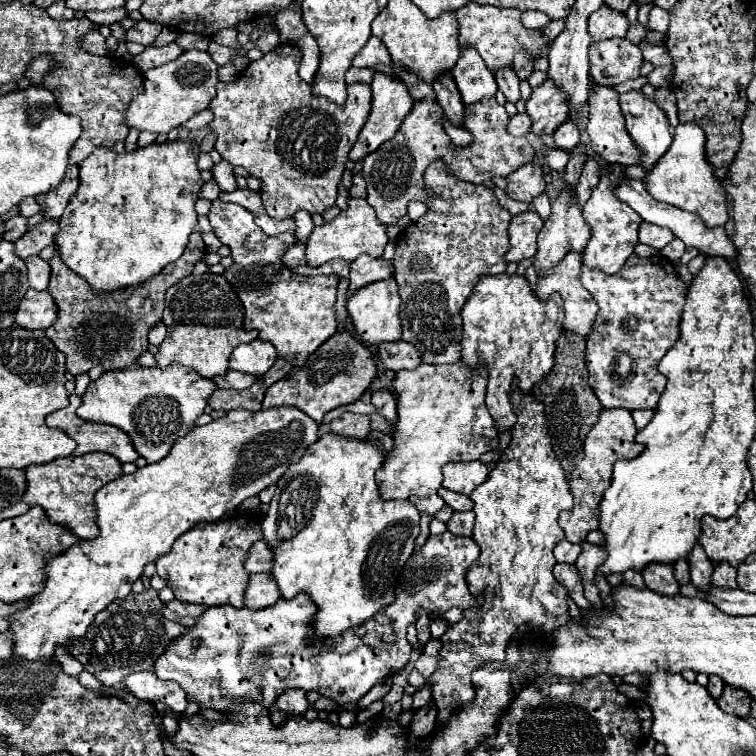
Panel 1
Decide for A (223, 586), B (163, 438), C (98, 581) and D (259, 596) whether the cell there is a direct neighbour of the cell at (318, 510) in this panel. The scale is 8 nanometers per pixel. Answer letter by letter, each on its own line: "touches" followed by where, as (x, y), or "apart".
A: touches (261, 529)
B: apart
C: touches (298, 461)
D: touches (276, 584)

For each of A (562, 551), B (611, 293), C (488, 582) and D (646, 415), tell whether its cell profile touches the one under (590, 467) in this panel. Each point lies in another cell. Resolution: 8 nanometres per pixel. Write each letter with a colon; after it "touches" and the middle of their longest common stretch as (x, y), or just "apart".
A: touches (572, 542)
B: touches (618, 407)
C: touches (565, 510)
D: touches (634, 421)

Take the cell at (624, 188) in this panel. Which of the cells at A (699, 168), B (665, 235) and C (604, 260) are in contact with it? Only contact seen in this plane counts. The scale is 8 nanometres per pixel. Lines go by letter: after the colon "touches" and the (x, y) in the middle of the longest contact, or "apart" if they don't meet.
A: touches (679, 208)
B: touches (662, 226)
C: touches (627, 203)

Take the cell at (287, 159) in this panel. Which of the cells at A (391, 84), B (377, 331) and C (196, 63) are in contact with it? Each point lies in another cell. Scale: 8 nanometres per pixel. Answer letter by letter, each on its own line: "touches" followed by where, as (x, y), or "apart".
A: touches (365, 122)
B: apart
C: touches (215, 95)

